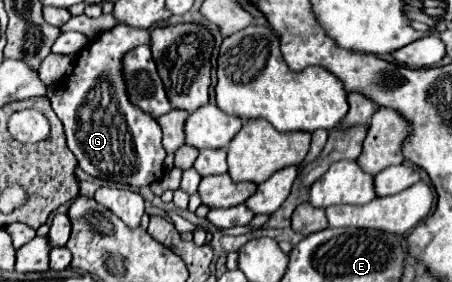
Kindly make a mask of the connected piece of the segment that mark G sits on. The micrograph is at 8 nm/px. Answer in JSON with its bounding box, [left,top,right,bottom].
[48,26,166,188]

